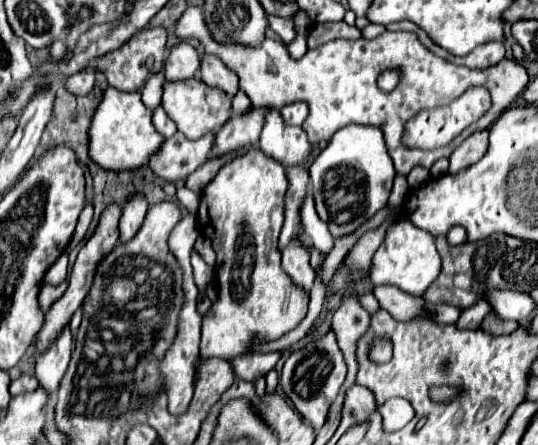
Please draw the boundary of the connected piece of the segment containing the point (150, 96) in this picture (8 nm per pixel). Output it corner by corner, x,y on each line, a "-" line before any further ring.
155,73
153,77
149,77
149,81
145,81
145,89
141,89
143,95
143,103
149,109
155,109
161,103
161,85
165,85
165,75
163,73

